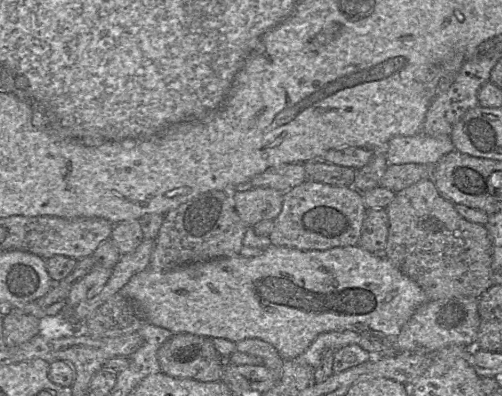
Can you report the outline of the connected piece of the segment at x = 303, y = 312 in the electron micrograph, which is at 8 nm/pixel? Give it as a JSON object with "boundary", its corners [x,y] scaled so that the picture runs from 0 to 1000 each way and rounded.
{"boundary":[[[538,616],[522,631],[518,644],[502,652],[490,652],[476,641],[460,644],[331,684],[311,684],[295,674],[267,692],[239,730],[237,740],[273,770],[293,816],[329,828],[345,843],[369,841],[416,856],[444,854],[466,866],[486,856],[512,854],[540,869],[568,907],[588,907],[610,886],[637,843],[663,836],[699,833],[713,843],[737,843],[759,861],[773,861],[783,869],[803,821],[833,775],[857,758],[847,735],[823,705],[807,694],[765,644],[739,639],[713,619],[665,624],[651,631],[602,634]]]}

